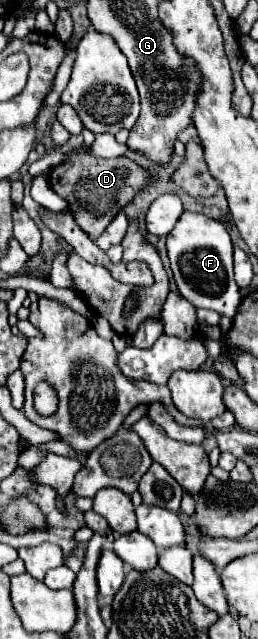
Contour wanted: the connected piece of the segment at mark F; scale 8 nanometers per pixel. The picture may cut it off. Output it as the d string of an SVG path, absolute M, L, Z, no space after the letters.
M184 211L180 221L168 235L166 247L180 295L194 303L194 307L212 309L232 319L238 311L242 297L238 293L238 285L232 273L232 241L224 223L210 219L202 213Z

